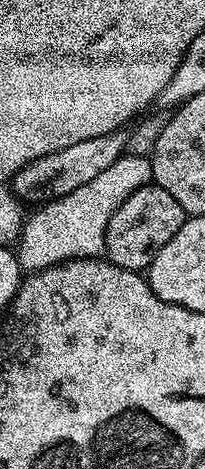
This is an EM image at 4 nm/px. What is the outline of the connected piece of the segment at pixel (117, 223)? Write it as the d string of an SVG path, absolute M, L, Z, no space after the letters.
M153 183L140 187L120 207L116 207L116 215L108 219L108 231L106 232L106 251L105 256L113 265L119 265L125 269L135 271L149 270L152 259L180 231L180 227L188 219L188 214L164 191Z

